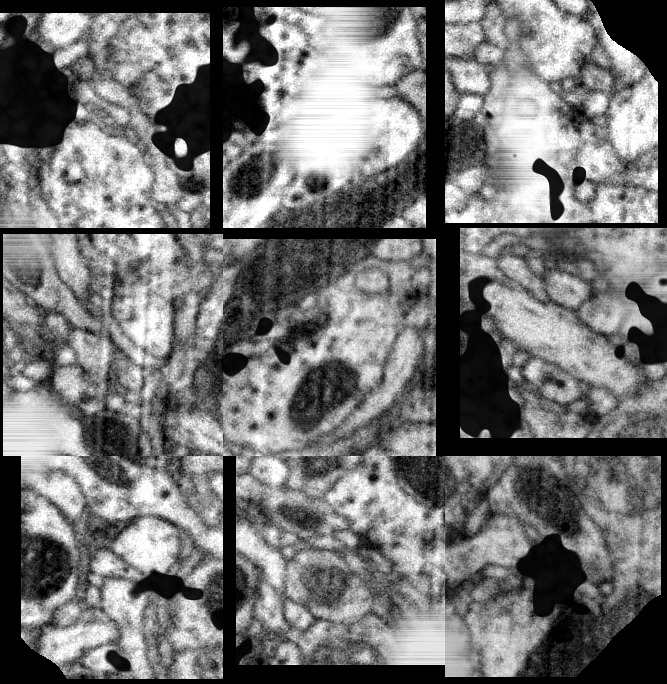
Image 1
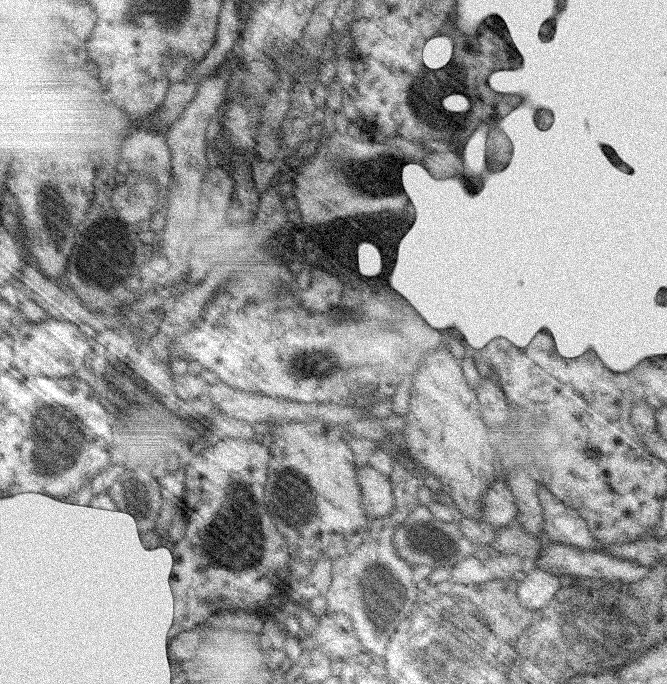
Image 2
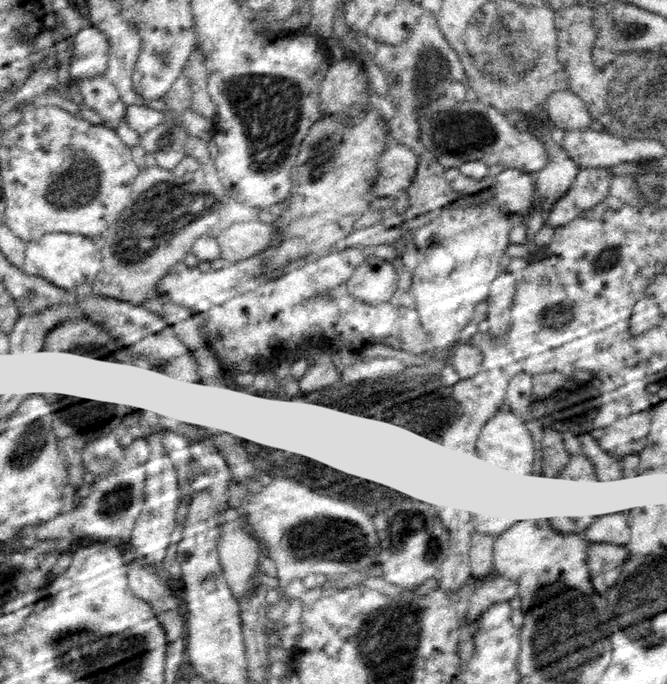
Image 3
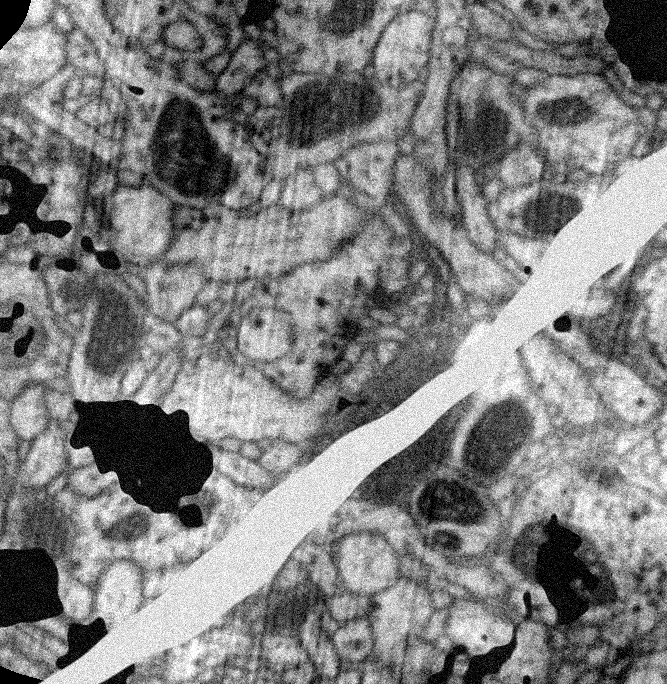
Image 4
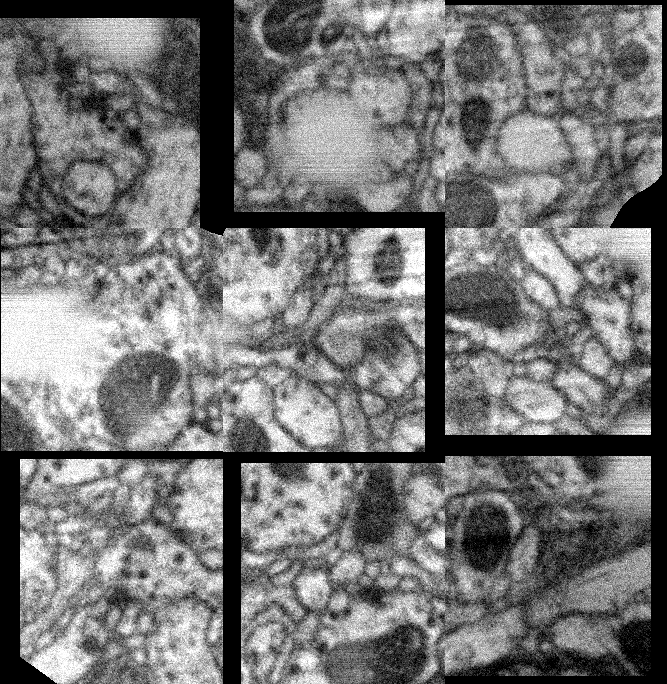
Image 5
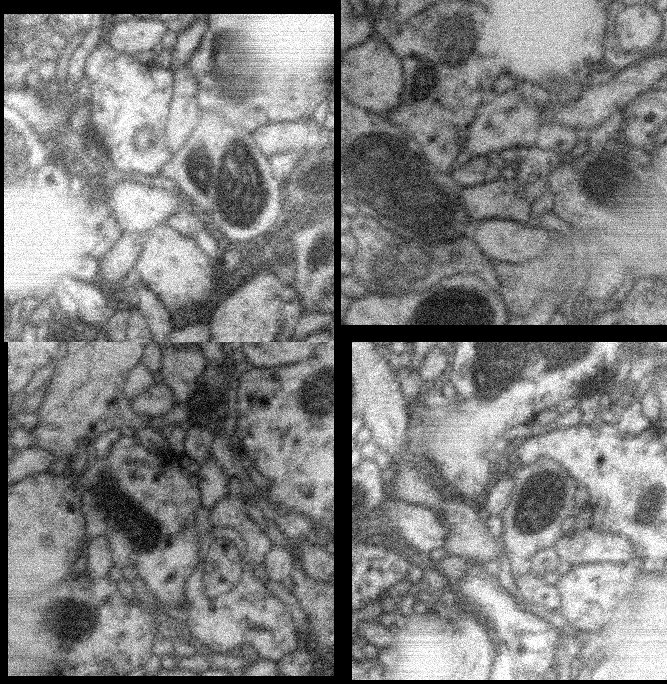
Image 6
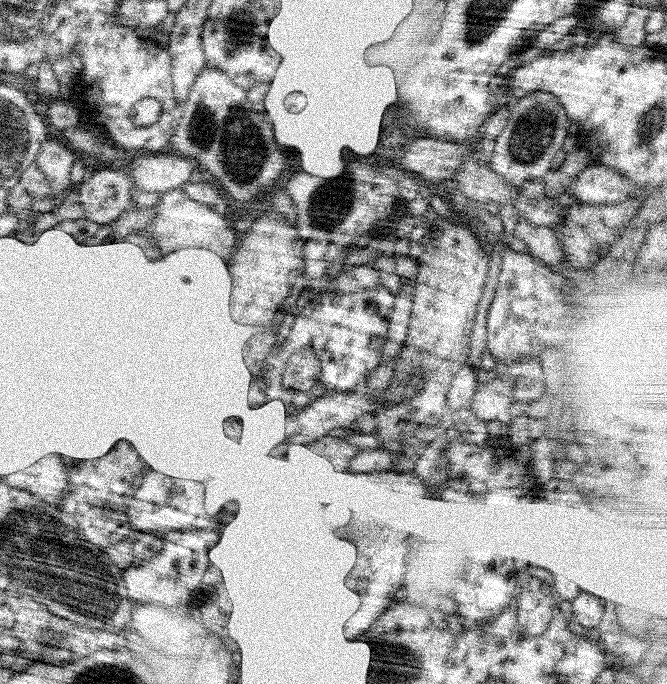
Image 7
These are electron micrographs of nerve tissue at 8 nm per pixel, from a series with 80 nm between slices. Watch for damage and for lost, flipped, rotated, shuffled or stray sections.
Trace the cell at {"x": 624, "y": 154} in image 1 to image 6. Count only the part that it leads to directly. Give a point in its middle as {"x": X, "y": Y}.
{"x": 371, "y": 76}

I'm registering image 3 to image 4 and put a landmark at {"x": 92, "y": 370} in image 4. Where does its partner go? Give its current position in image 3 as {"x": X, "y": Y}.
{"x": 489, "y": 130}

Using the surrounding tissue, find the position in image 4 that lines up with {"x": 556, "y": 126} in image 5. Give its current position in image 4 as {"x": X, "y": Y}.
{"x": 139, "y": 601}

